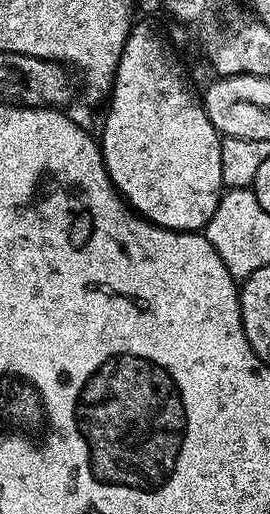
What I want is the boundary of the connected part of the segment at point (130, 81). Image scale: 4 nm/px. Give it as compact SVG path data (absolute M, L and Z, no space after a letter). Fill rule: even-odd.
M137 22L129 29L129 37L117 63L108 104L105 129L101 136L99 132L101 157L105 160L111 182L125 203L152 224L176 232L201 232L215 214L223 193L223 137L211 118L207 118L202 101L193 97L184 66L165 45L165 40L155 25Z

